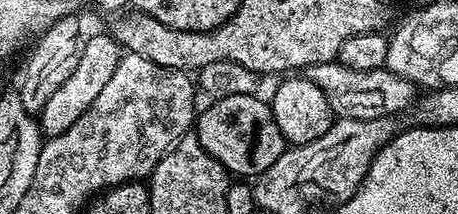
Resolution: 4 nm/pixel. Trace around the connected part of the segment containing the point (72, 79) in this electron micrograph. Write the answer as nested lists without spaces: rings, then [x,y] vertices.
[[[108,32],[96,34],[89,42],[87,39],[81,45],[80,59],[76,67],[67,74],[66,84],[62,84],[62,88],[58,88],[58,92],[54,92],[50,100],[46,100],[39,112],[40,132],[45,139],[57,138],[59,134],[66,132],[66,128],[70,128],[70,124],[74,124],[74,120],[81,118],[86,108],[90,108],[90,104],[98,100],[98,92],[102,92],[102,88],[110,81],[110,76],[114,68],[118,68],[121,57],[120,43]]]

